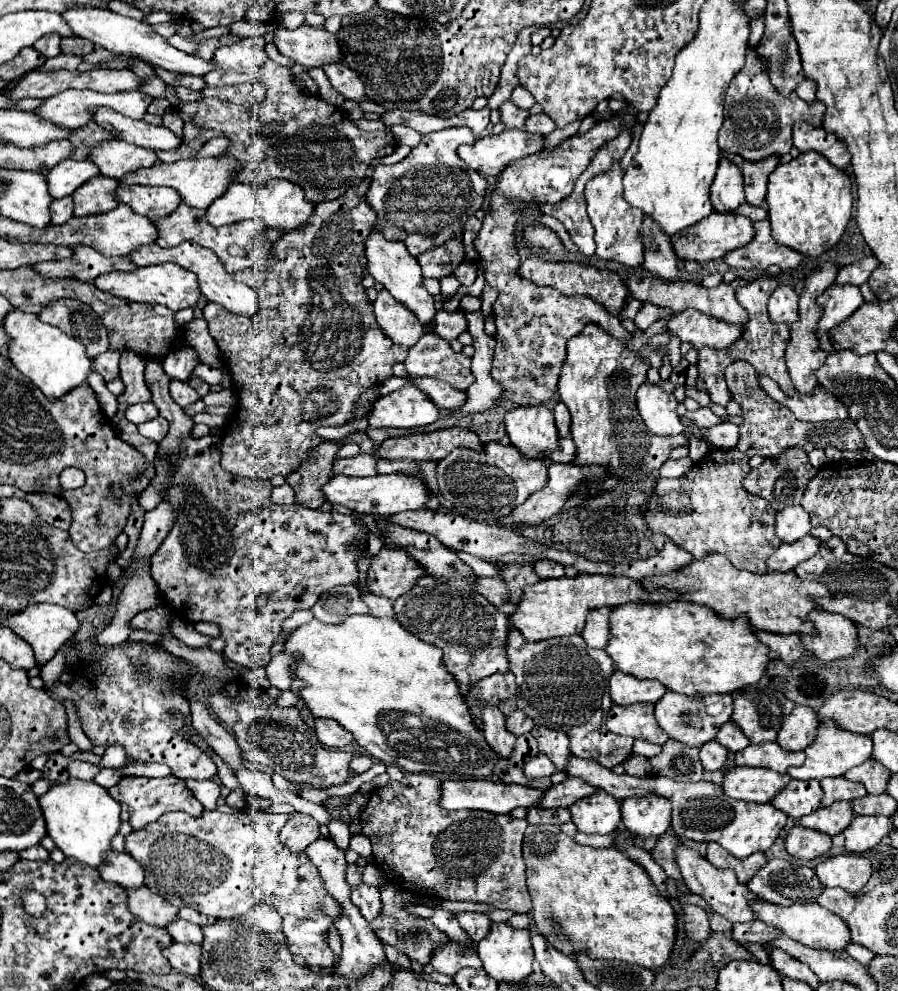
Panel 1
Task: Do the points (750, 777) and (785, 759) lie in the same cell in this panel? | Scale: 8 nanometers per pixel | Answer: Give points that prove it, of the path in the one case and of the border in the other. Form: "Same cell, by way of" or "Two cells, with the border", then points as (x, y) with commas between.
Two cells, with the border (735, 766), (770, 768), (771, 770), (774, 770), (775, 772), (780, 772), (781, 774), (787, 773)

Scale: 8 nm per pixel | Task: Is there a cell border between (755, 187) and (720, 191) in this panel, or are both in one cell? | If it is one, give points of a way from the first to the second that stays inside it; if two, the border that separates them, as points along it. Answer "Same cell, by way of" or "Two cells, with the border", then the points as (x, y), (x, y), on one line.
Two cells, with the border (722, 157), (727, 157), (729, 160), (731, 160), (731, 162), (737, 164), (737, 166), (741, 169), (744, 178), (744, 191), (746, 194), (746, 202)

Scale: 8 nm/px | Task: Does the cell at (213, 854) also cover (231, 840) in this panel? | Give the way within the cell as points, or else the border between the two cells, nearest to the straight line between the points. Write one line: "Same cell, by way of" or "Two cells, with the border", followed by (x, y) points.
Same cell, by way of (221, 846)

